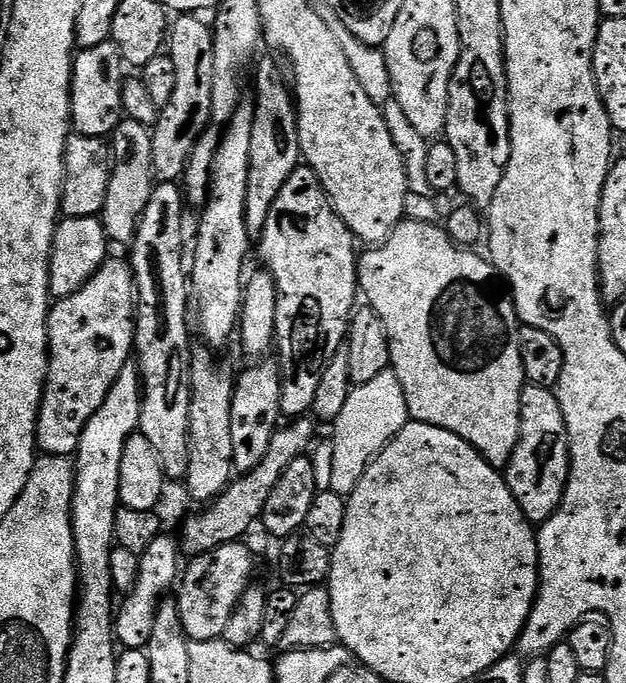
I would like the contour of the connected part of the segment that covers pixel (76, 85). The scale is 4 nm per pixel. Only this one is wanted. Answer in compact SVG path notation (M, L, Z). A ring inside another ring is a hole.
M99 44L75 53L70 90L71 127L81 136L111 137L122 119L120 89L126 79L126 65L111 44Z

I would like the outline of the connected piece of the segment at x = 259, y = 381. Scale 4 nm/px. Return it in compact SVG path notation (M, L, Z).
M256 362L253 368L245 370L241 376L237 375L232 390L232 405L230 406L230 443L234 449L233 469L237 473L248 473L262 462L267 450L270 448L271 439L281 427L282 413L280 403L282 402L282 382L280 381L279 363L264 364L268 362Z

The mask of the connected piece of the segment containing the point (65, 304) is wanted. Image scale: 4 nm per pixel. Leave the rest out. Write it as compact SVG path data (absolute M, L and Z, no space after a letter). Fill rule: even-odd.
M127 259L105 260L103 266L70 298L55 301L48 309L48 373L36 419L36 447L46 456L71 457L76 451L82 430L90 418L106 402L110 386L122 374L134 352L136 339L136 276Z

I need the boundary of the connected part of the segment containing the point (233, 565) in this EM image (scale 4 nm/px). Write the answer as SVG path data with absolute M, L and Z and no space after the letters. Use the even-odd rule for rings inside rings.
M244 542L218 546L212 552L193 556L187 561L178 580L180 593L174 596L176 609L184 627L184 635L189 641L218 640L223 637L226 622L238 606L242 594L253 583L256 560Z

